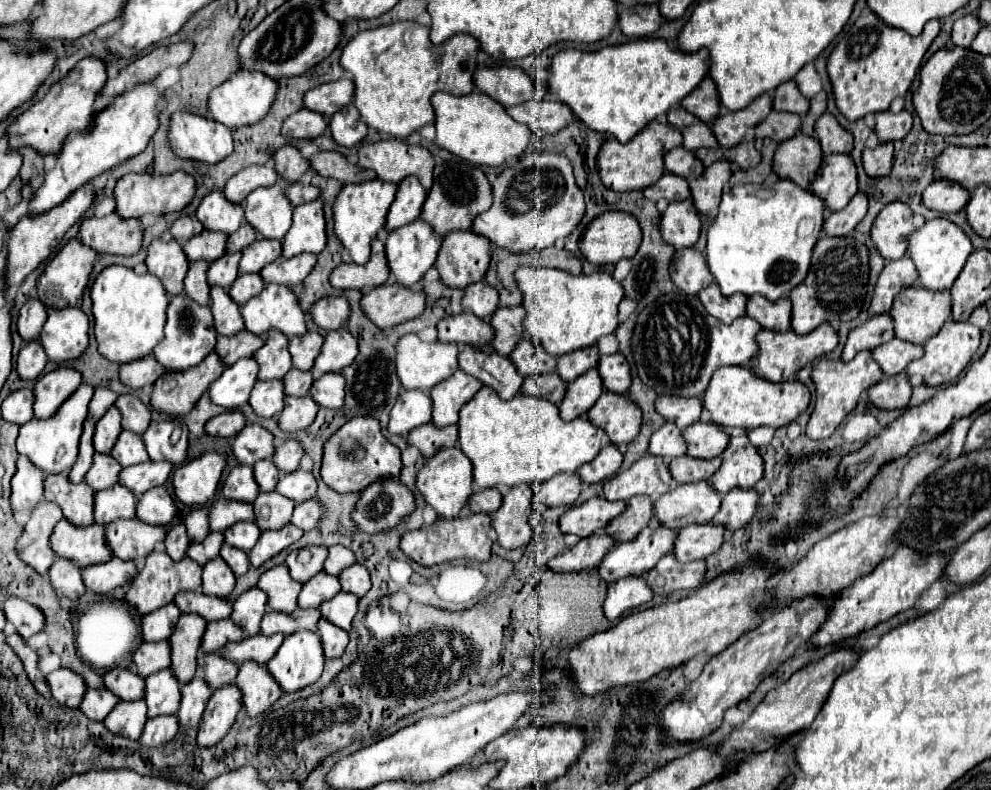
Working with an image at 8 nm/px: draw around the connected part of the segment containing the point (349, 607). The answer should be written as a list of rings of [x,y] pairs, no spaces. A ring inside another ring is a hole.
[[[341,591],[339,595],[335,595],[335,599],[329,599],[319,609],[321,609],[323,617],[331,619],[331,623],[343,627],[345,631],[351,631],[353,629],[353,617],[359,611],[359,601],[361,601],[361,597]]]

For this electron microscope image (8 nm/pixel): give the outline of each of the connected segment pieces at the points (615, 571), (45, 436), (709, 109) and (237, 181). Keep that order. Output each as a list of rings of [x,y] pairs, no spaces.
[[[651,523],[633,541],[617,543],[609,551],[609,555],[605,555],[597,571],[605,583],[613,583],[615,579],[649,571],[663,555],[673,551],[675,539],[677,531],[665,527],[663,523],[659,523],[653,531]]]
[[[81,383],[81,387],[57,409],[55,415],[51,415],[49,419],[31,419],[25,425],[21,425],[21,431],[17,437],[17,451],[21,455],[27,455],[45,473],[69,471],[79,453],[79,437],[83,431],[83,423],[87,419],[87,405],[91,397],[93,397],[93,387],[87,387],[87,383]]]
[[[707,75],[697,89],[693,89],[683,101],[683,107],[687,107],[687,111],[691,111],[693,115],[697,115],[699,119],[703,119],[705,123],[713,123],[717,119],[717,115],[721,113],[721,103],[719,103],[719,93],[715,87],[715,81]]]
[[[251,165],[237,175],[233,175],[223,189],[223,195],[233,203],[243,203],[251,191],[263,185],[275,185],[279,179],[279,173],[273,165]]]

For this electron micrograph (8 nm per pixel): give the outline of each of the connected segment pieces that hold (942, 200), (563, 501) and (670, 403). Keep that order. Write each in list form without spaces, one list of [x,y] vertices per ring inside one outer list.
[[[939,179],[923,191],[923,203],[937,213],[957,213],[969,203],[969,189],[961,183]]]
[[[559,473],[553,475],[547,483],[533,482],[530,487],[533,491],[531,508],[534,509],[534,501],[543,501],[549,507],[559,507],[559,505],[571,505],[579,493],[581,493],[581,479],[577,473]]]
[[[659,397],[657,411],[665,417],[665,421],[673,421],[681,431],[701,419],[703,401],[699,397]]]

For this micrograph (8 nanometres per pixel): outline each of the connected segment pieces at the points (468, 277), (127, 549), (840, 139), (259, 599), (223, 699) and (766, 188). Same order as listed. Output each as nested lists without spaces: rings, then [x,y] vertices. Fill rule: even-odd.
[[[451,231],[443,237],[435,267],[445,285],[465,289],[485,277],[491,255],[493,245],[487,237],[475,231]]]
[[[117,519],[107,527],[107,541],[111,541],[111,551],[119,559],[147,557],[165,535],[167,529],[163,525],[157,527],[141,519]]]
[[[827,111],[815,123],[815,137],[819,139],[825,155],[849,153],[853,149],[853,135],[839,125],[835,115],[831,115]]]
[[[253,587],[239,595],[239,599],[233,601],[233,613],[231,619],[245,629],[245,635],[259,635],[261,633],[261,621],[267,613],[267,593],[259,587]]]
[[[235,683],[221,687],[219,691],[213,691],[207,703],[207,711],[203,713],[203,719],[199,723],[197,743],[203,747],[217,745],[229,733],[241,709],[243,693]]]
[[[777,179],[773,185],[741,183],[725,191],[719,213],[707,231],[707,265],[723,295],[761,293],[769,301],[789,295],[809,273],[811,251],[821,237],[825,211],[827,205],[819,195],[791,183],[791,179]]]

